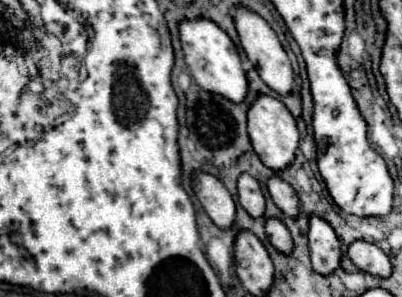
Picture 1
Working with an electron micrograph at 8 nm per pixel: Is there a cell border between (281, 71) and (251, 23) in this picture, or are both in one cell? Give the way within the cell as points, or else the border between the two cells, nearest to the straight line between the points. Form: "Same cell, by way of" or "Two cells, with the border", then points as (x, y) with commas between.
Same cell, by way of (261, 38)

